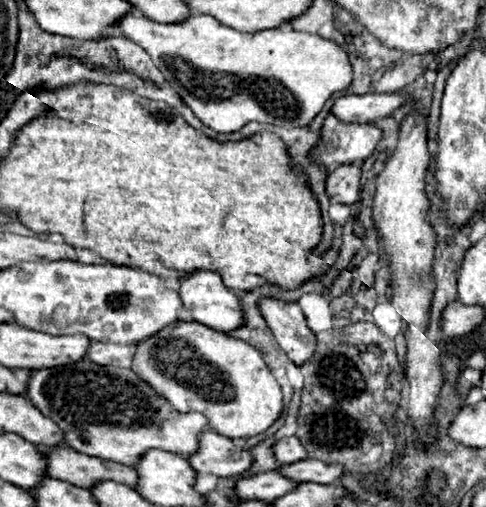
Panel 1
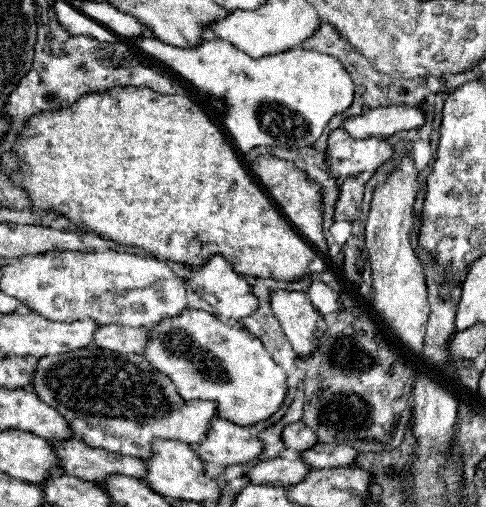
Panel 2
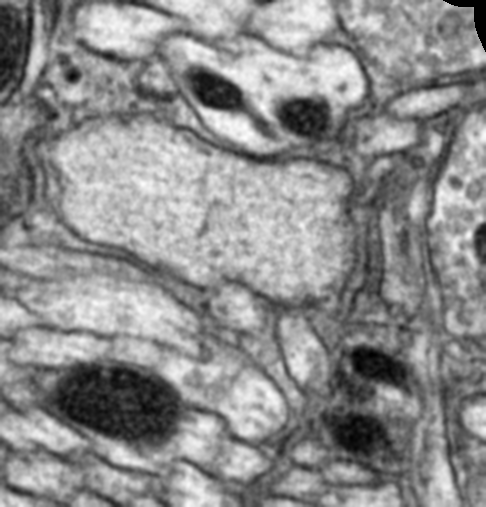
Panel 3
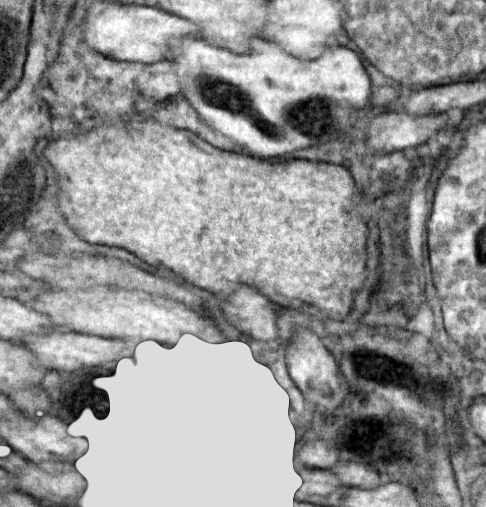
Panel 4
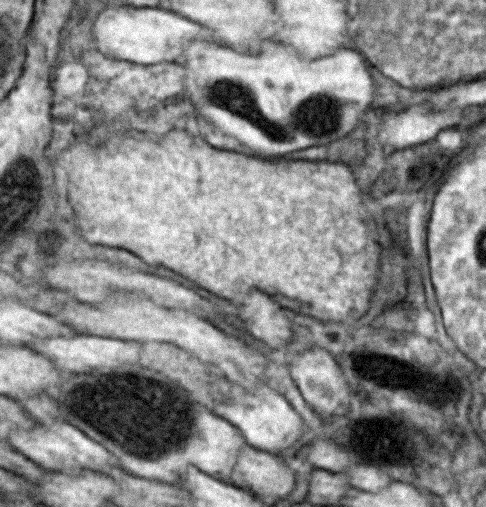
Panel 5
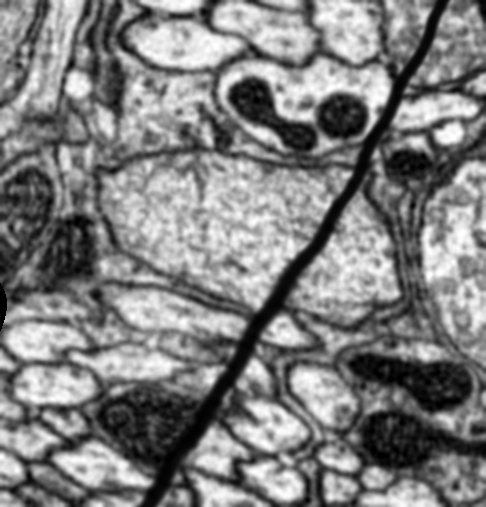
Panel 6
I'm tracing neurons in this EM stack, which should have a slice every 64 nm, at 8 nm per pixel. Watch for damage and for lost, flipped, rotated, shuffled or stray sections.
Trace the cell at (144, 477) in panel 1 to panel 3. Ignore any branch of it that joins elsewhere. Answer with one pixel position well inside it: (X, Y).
(197, 496)

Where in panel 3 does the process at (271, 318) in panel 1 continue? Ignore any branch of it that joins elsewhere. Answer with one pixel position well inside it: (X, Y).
(306, 360)

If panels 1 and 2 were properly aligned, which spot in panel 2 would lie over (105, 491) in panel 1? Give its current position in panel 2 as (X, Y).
(101, 478)

